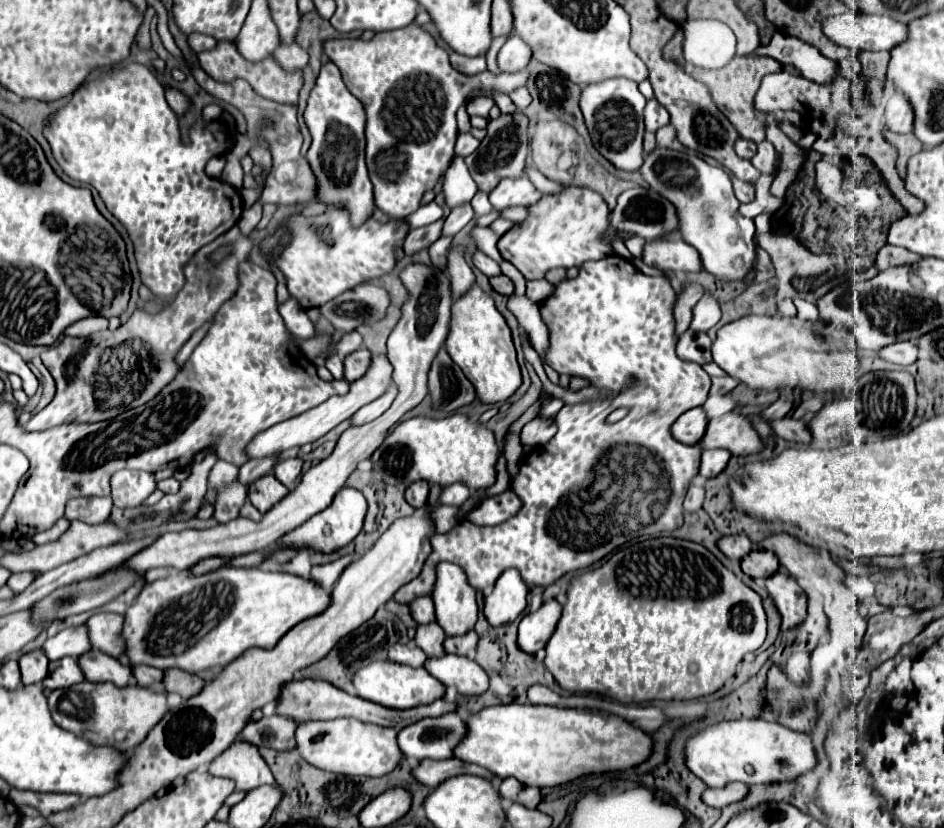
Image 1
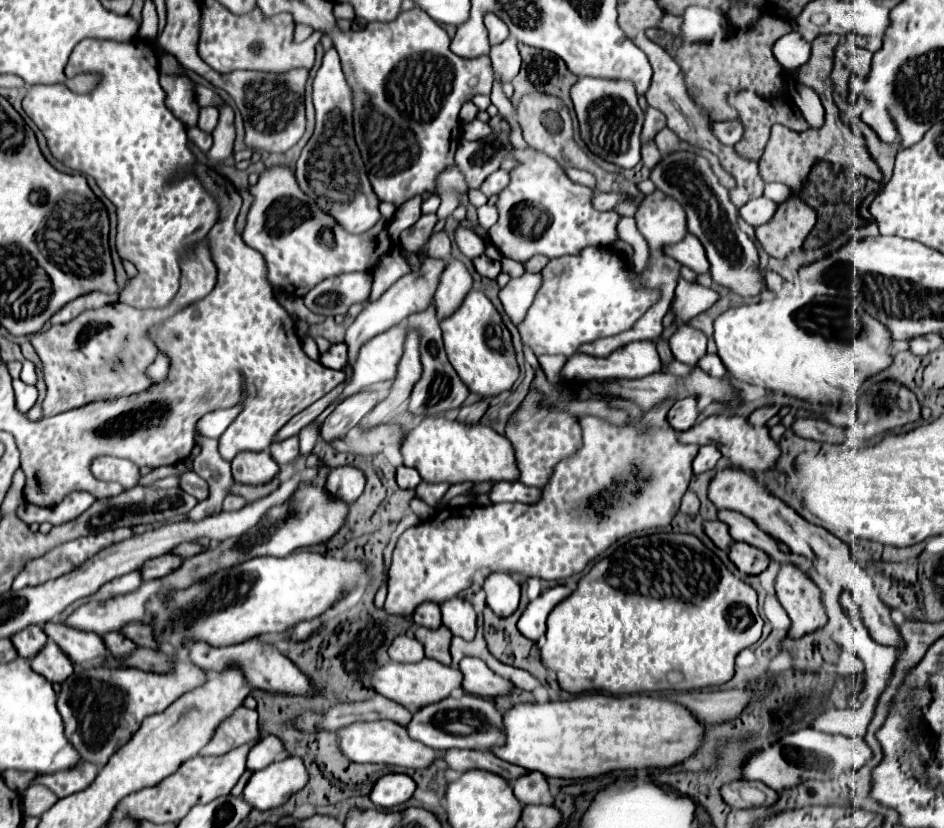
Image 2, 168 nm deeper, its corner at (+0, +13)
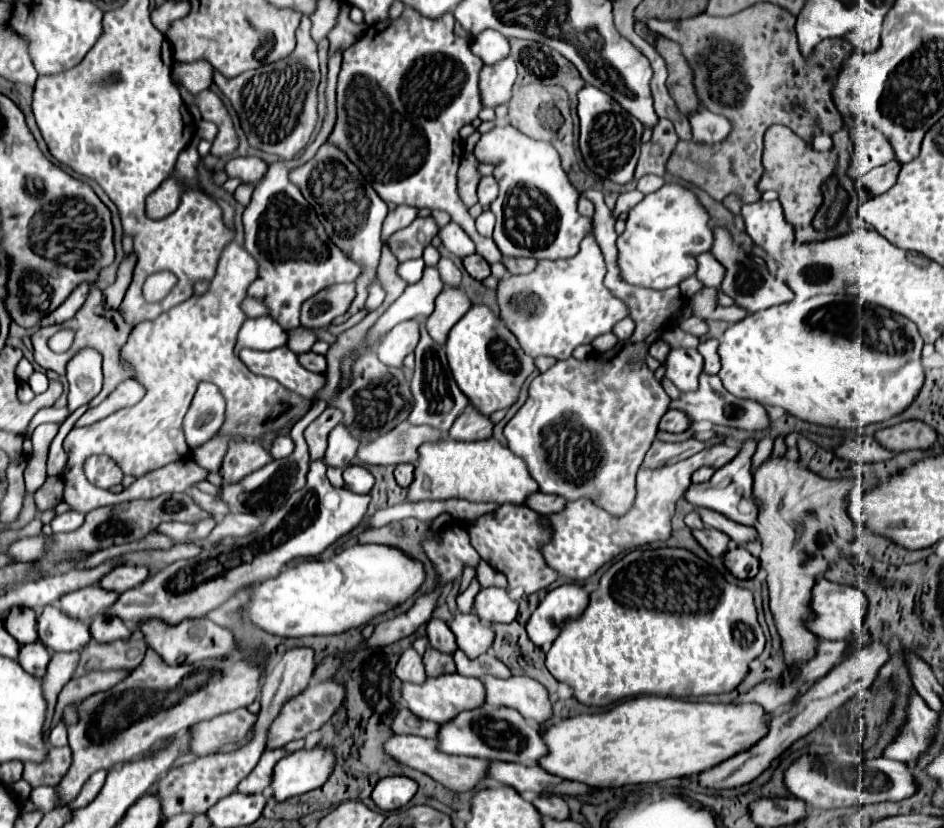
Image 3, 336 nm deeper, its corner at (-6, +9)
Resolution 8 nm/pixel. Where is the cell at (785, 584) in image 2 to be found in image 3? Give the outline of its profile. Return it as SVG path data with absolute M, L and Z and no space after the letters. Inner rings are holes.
M818 578L814 592L812 592L810 606L814 608L816 618L808 622L808 628L814 634L818 634L818 638L822 640L846 640L848 636L854 634L856 626L864 624L866 614L868 614L868 600L860 588L834 584L834 582L828 582L826 578ZM860 606L862 606L862 612L860 612Z

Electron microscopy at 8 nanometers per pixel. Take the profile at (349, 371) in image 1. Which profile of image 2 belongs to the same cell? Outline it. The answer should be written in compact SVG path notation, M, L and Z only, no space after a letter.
M334 344L326 354L320 356L320 364L334 370L344 370L348 366L348 346L346 344Z

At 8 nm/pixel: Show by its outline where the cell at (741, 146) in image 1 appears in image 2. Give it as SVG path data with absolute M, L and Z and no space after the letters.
M730 120L730 122L716 122L714 124L714 132L716 136L720 136L720 142L734 146L736 142L742 140L744 136L744 126L738 120Z

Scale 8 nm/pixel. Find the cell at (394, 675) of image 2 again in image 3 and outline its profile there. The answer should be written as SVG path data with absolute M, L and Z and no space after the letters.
M444 674L438 678L426 678L424 684L404 684L402 688L404 704L420 718L446 724L454 720L462 710L480 708L486 702L486 688L480 678L466 678L460 674Z

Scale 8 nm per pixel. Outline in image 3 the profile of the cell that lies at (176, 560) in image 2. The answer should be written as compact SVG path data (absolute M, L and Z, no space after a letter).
M116 566L98 582L98 586L104 590L122 594L130 588L136 588L146 578L148 578L148 570L144 566Z

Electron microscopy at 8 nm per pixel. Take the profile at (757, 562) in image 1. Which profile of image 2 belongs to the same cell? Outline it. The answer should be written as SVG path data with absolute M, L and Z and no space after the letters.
M740 542L732 544L728 556L738 566L738 570L744 574L762 574L770 564L768 554L760 552L760 548L752 548L752 546L740 544Z

